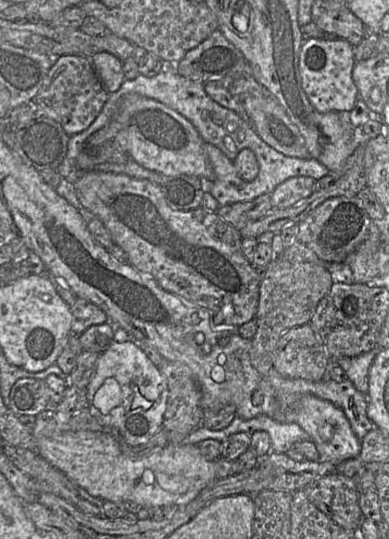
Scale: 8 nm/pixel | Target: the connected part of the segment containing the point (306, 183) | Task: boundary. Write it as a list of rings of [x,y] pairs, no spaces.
[[[309,176],[290,178],[276,187],[271,195],[274,209],[284,209],[299,204],[313,193],[316,180]]]

